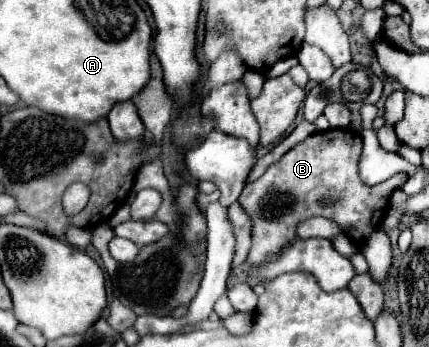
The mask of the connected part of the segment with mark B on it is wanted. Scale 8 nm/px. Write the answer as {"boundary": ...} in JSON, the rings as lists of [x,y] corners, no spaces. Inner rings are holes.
{"boundary":[[[349,129],[313,133],[287,151],[277,163],[269,165],[257,181],[245,185],[239,205],[251,219],[253,245],[247,257],[249,265],[257,267],[279,255],[283,247],[297,237],[297,225],[317,215],[335,221],[355,243],[363,243],[381,225],[391,193],[407,181],[407,175],[397,173],[379,185],[365,185],[359,179],[361,147],[361,135]],[[321,199],[329,205],[321,205]]]}

